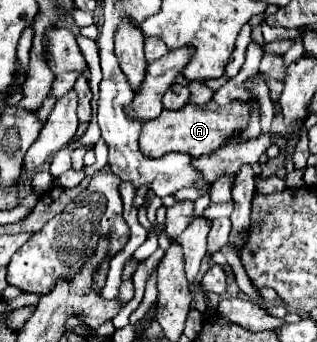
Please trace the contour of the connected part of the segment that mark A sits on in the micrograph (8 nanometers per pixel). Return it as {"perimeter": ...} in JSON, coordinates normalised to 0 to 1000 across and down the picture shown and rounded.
{"perimeter":[[[675,292],[650,304],[593,304],[574,322],[511,322],[511,333],[486,351],[467,351],[461,368],[448,368],[448,444],[473,462],[517,456],[530,444],[580,444],[612,450],[612,462],[637,450],[669,450],[688,433],[700,433],[738,392],[763,386],[789,351],[801,292],[776,298],[726,298],[713,310],[688,310]]]}

